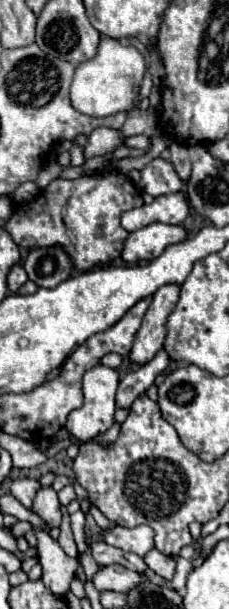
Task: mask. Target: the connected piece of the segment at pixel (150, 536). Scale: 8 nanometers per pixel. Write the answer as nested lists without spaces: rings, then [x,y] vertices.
[[[116,526],[110,532],[104,532],[104,542],[110,546],[116,546],[126,552],[134,552],[138,556],[146,556],[154,548],[154,530],[146,526],[136,526],[136,528],[122,528]]]

